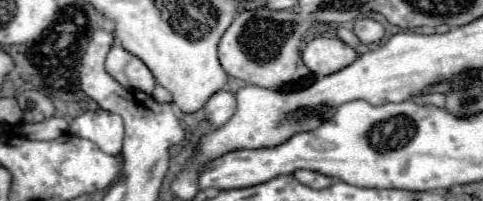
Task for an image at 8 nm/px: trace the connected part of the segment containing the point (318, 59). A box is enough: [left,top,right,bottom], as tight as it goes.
[302,37,358,75]

